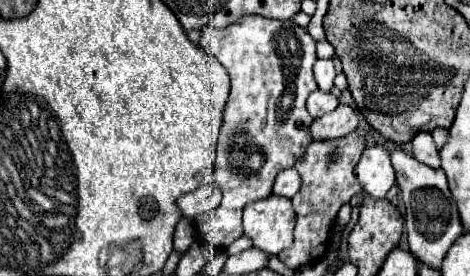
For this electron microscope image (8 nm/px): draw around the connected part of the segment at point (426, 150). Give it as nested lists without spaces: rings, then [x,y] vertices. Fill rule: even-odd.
[[[418,133],[418,137],[414,137],[412,155],[414,155],[414,159],[418,159],[424,165],[428,165],[432,169],[440,169],[440,153],[438,153],[430,133]]]

